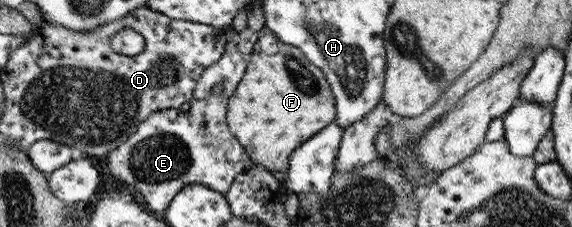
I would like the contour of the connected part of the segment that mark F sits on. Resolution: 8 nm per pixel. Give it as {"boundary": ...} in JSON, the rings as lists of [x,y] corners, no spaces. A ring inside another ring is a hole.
{"boundary":[[[266,27],[261,34],[264,38],[270,38],[270,42],[268,46],[257,42],[256,48],[249,54],[244,75],[232,97],[228,99],[227,126],[250,154],[254,165],[262,164],[273,172],[286,172],[292,150],[296,150],[300,144],[307,142],[322,128],[326,128],[332,120],[335,121],[334,96],[330,92],[330,84],[324,78],[324,72],[316,68],[300,49],[280,40]]]}

